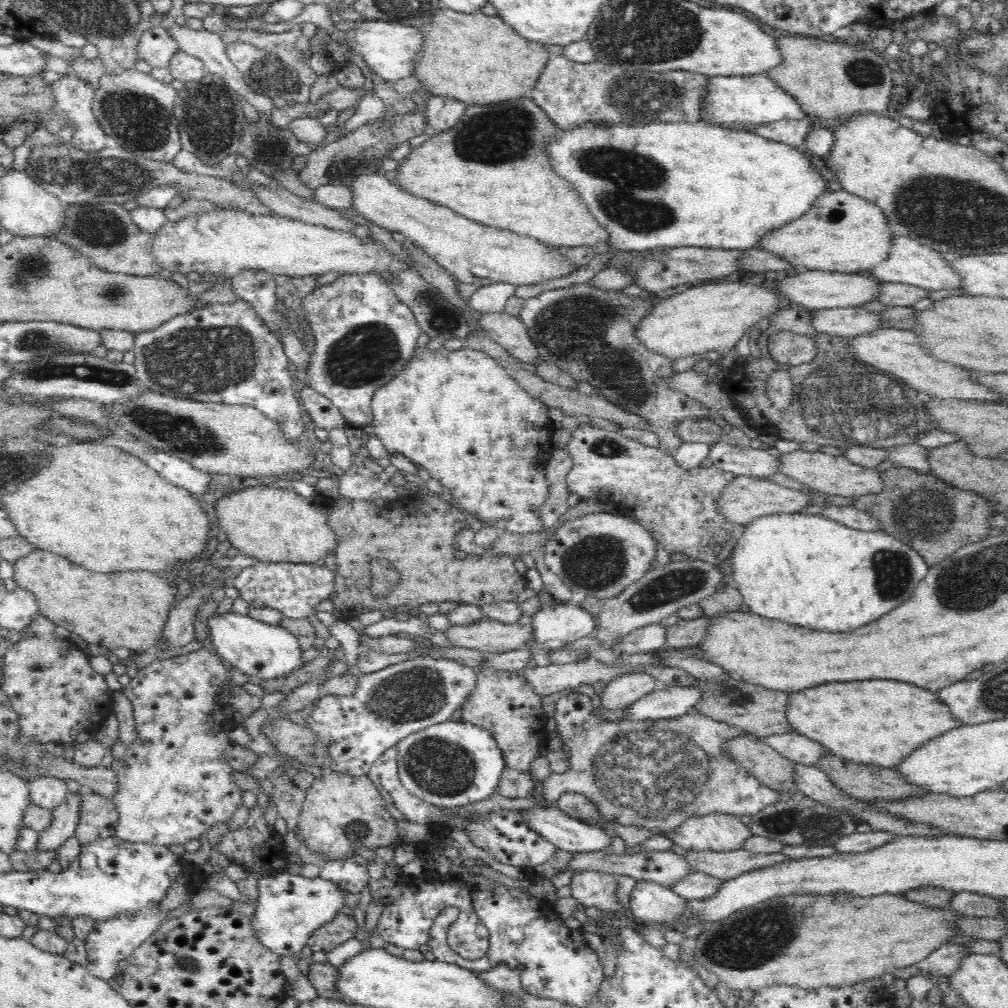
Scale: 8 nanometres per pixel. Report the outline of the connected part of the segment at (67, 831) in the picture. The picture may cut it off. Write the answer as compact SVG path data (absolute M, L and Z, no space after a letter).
M68 792L66 800L51 811L51 823L39 832L33 852L56 852L68 838L75 836L81 794Z

